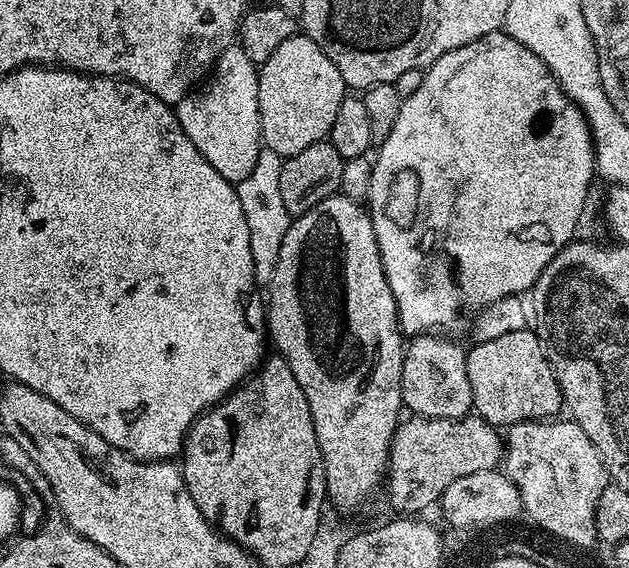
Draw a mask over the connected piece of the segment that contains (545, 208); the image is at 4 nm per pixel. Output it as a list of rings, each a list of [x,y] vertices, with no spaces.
[[[505,30],[476,38],[476,42],[468,42],[468,46],[460,46],[444,54],[425,69],[420,90],[403,99],[398,123],[392,126],[392,134],[388,134],[384,143],[377,145],[376,152],[378,156],[373,157],[368,211],[376,242],[380,246],[384,274],[388,278],[388,286],[392,286],[392,298],[396,298],[398,326],[410,338],[430,333],[465,333],[468,318],[484,306],[505,296],[529,293],[540,278],[544,266],[548,266],[560,249],[575,239],[577,232],[574,231],[582,220],[582,211],[590,196],[590,183],[596,180],[594,140],[590,137],[590,127],[584,114],[571,102],[544,62],[540,62],[540,58],[536,58],[528,46],[516,42],[516,38],[512,38]]]

